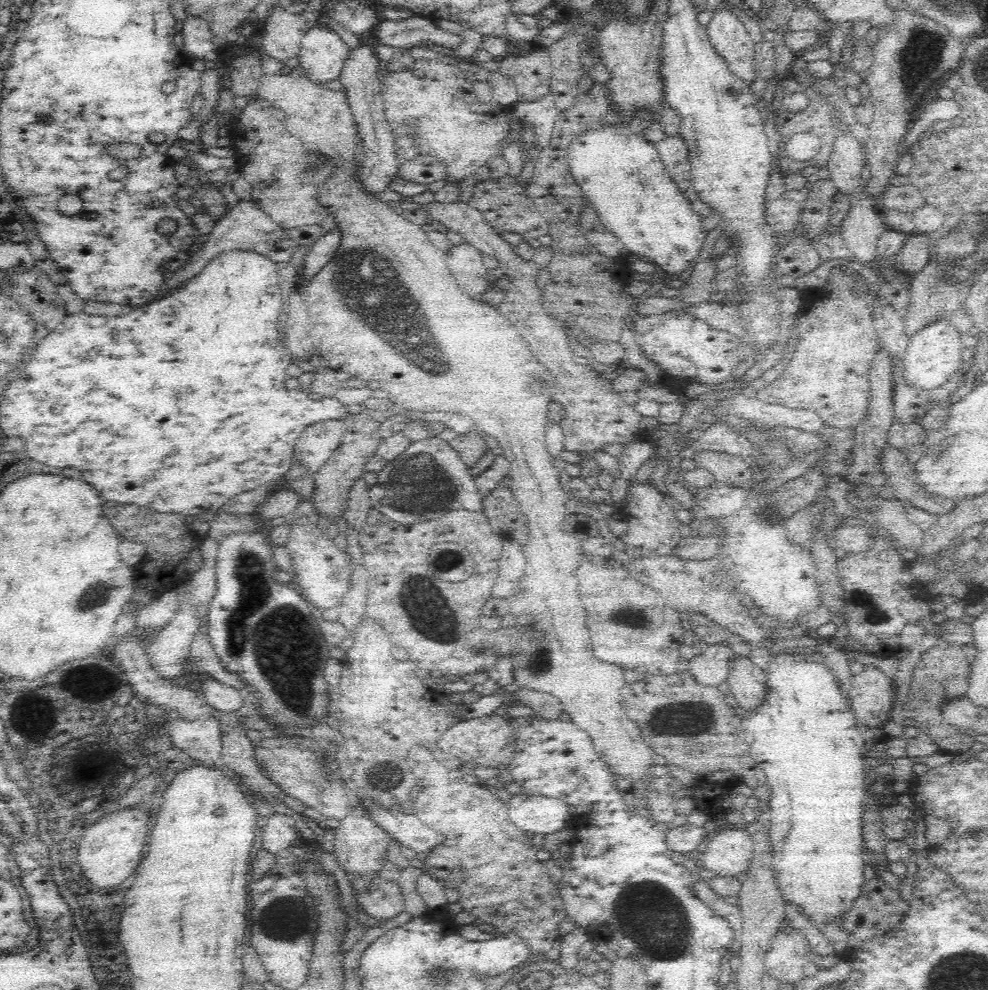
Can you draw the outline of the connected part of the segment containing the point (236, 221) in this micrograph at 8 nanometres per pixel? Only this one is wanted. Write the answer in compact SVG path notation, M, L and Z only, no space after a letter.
M241 200L240 203L227 213L222 219L216 222L213 230L208 234L206 242L204 242L196 250L192 258L186 260L186 264L175 270L174 272L164 276L164 288L162 292L158 292L158 296L166 296L170 290L178 288L182 282L190 280L192 276L198 276L198 272L214 258L226 250L253 250L260 255L271 258L276 263L288 262L292 255L300 248L300 245L288 237L285 230L276 221L273 221L262 209L258 209L252 201Z

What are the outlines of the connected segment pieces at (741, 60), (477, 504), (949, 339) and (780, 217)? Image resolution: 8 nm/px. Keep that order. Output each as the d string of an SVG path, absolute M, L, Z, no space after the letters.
M720 9L713 13L707 26L708 40L714 50L726 61L728 71L750 87L757 78L755 43L744 24L730 11Z
M437 436L411 444L376 475L377 482L369 492L371 506L386 518L405 525L438 518L456 509L473 513L484 510L483 496L480 496L469 468L450 444Z
M948 319L928 325L910 339L906 358L902 360L902 379L908 385L928 394L946 384L962 367L962 357L968 341L950 325Z
M785 198L771 199L766 203L768 227L781 234L796 229L800 223L804 203Z

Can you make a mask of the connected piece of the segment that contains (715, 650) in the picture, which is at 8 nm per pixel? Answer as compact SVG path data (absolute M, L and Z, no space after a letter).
M724 644L709 645L690 660L691 676L705 687L718 687L729 675L729 659L733 651Z

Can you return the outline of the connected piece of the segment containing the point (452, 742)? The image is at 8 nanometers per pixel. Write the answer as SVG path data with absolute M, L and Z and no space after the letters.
M492 713L488 716L460 720L438 738L437 748L451 758L464 760L464 762L477 762L486 768L505 770L512 760L515 743L515 731L507 718Z

